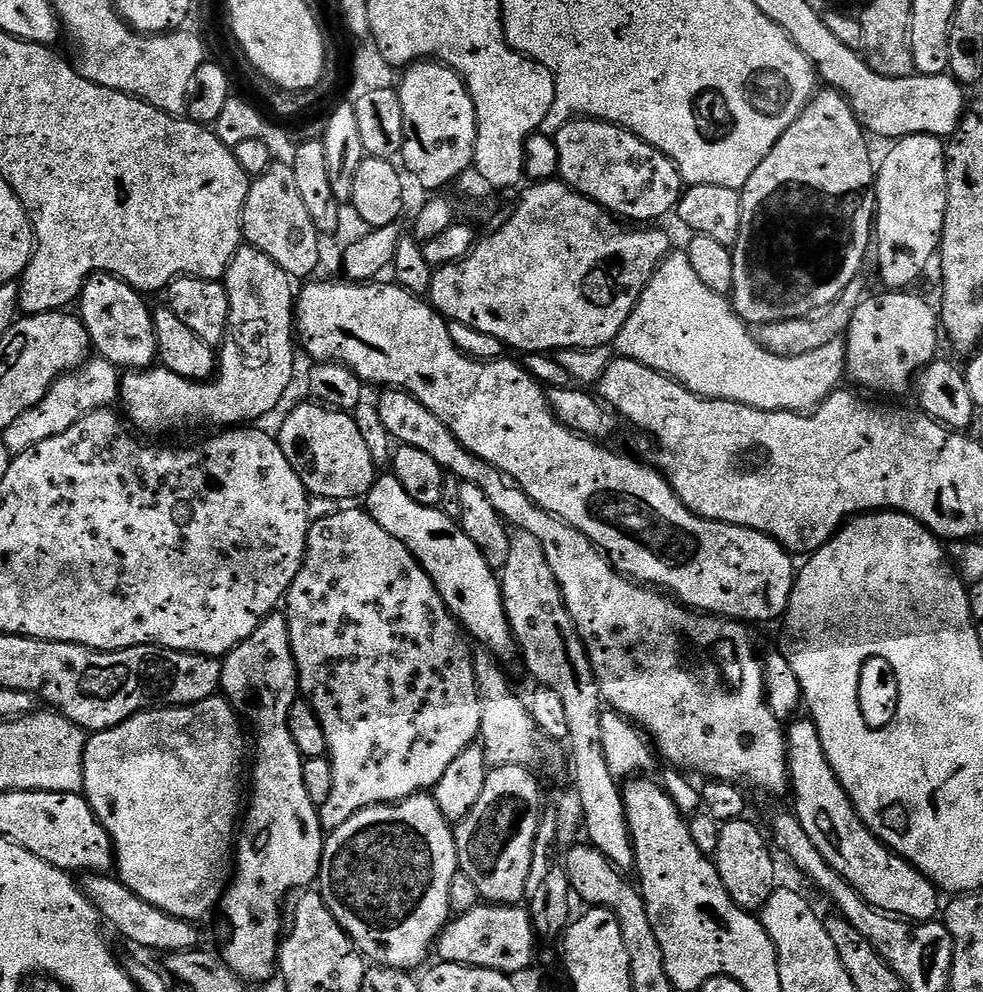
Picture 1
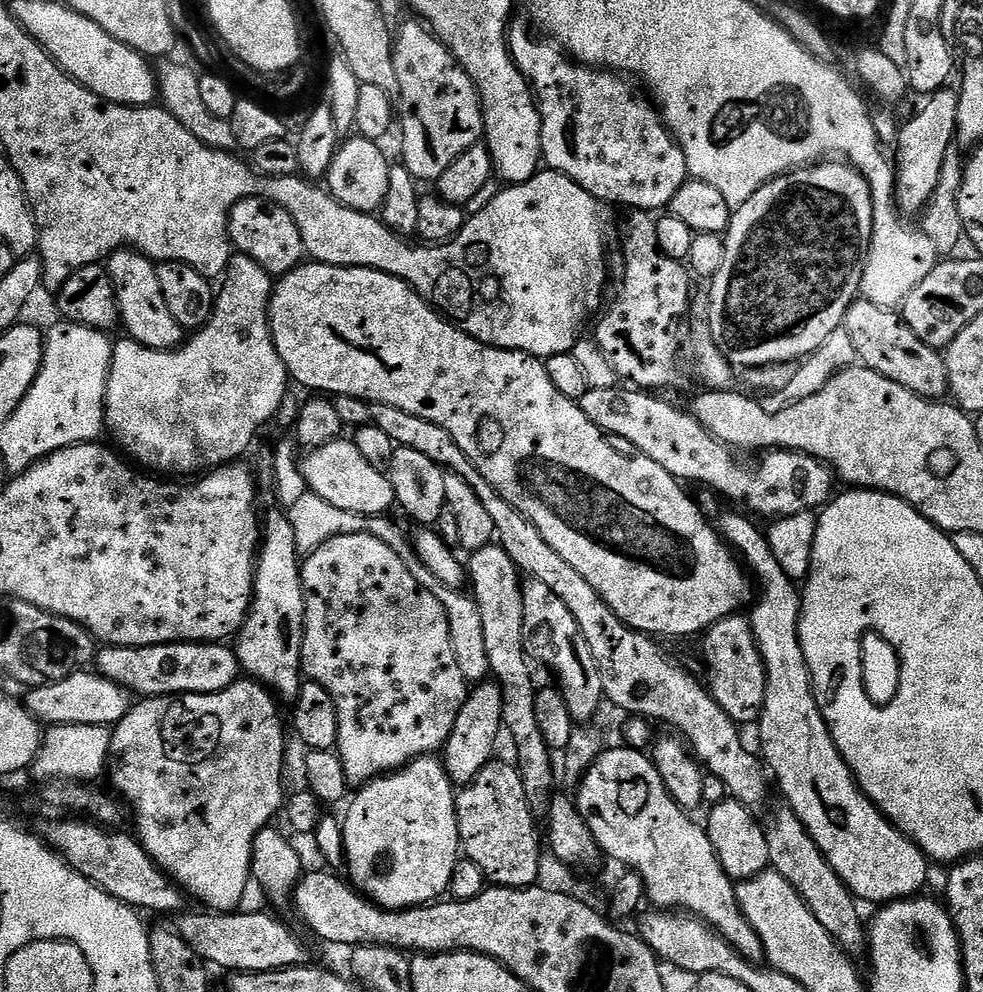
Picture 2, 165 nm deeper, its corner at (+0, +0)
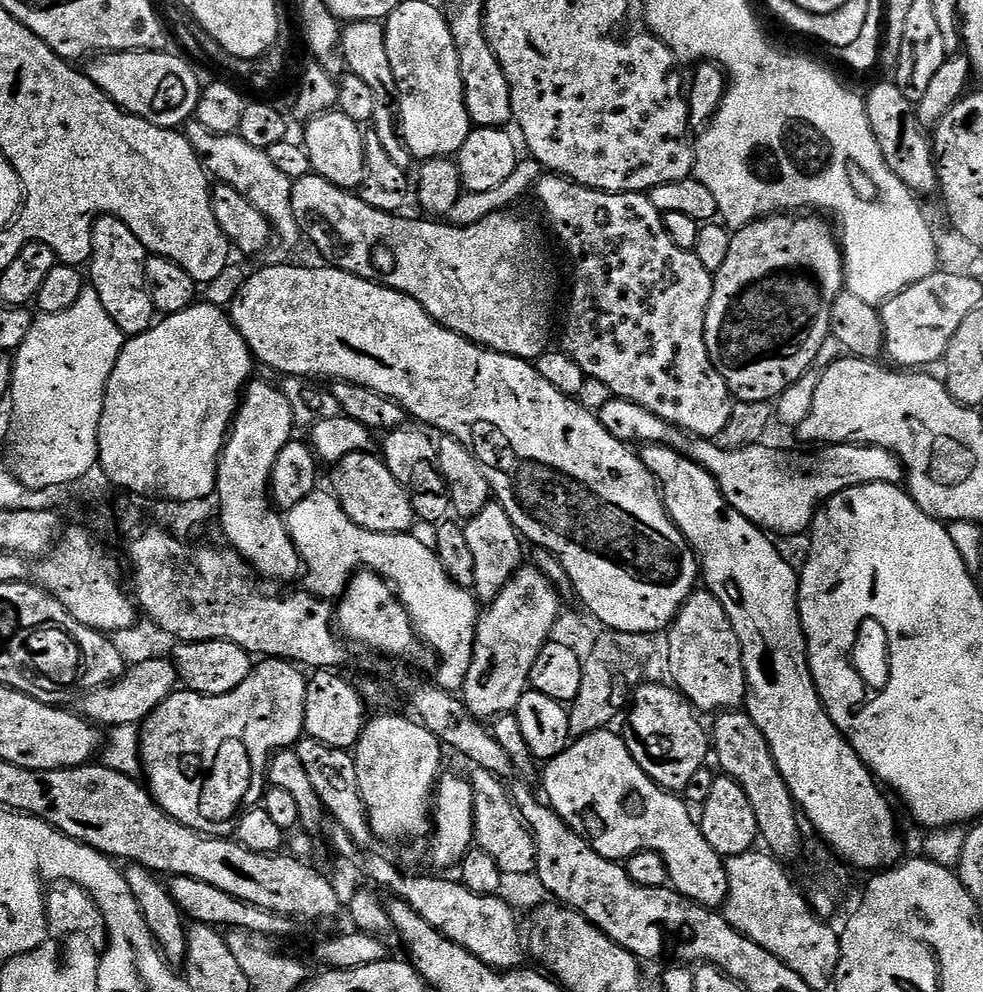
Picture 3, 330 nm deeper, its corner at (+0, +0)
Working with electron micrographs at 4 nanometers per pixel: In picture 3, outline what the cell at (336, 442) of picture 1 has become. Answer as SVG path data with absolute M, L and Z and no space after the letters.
M372 452L346 454L346 458L338 461L331 472L330 491L342 510L346 510L348 517L358 526L382 534L407 532L413 527L414 509L408 491L394 478L392 470L384 465L379 455Z

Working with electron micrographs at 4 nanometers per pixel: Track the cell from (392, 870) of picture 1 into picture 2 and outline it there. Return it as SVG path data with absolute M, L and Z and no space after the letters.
M435 755L420 756L410 764L405 764L403 768L382 776L376 777L369 784L363 785L356 797L351 797L352 805L348 808L348 813L342 816L344 826L344 864L348 873L347 879L353 888L361 896L368 897L372 903L377 904L379 908L389 910L399 910L401 908L418 908L425 904L439 901L441 897L448 892L450 886L450 874L454 874L454 866L457 860L461 859L462 849L460 846L460 835L458 834L458 822L456 821L456 792L452 779L448 777L448 771L444 768L443 763Z

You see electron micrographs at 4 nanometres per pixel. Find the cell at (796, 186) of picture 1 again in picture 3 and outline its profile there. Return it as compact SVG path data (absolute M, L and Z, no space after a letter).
M773 214L733 235L730 254L726 254L726 262L714 273L704 337L713 366L735 389L737 401L775 401L806 374L830 334L834 298L845 288L844 254L833 225L823 215Z

